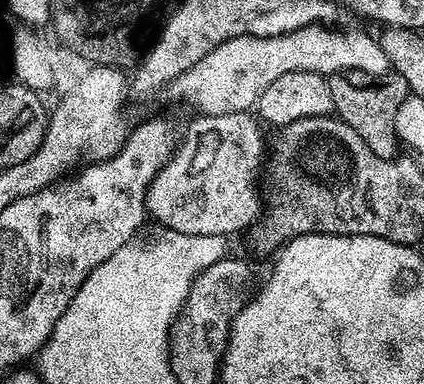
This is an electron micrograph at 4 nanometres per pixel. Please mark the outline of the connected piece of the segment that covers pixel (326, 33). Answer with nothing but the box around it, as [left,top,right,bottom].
[170,23,390,115]

